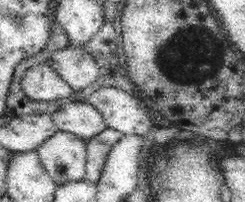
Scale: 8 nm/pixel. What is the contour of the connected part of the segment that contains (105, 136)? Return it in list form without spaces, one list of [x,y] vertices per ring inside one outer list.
[[[106,126],[96,135],[85,140],[86,157],[85,157],[85,174],[84,179],[95,184],[100,177],[100,172],[106,159],[109,149],[121,137],[123,133]]]

